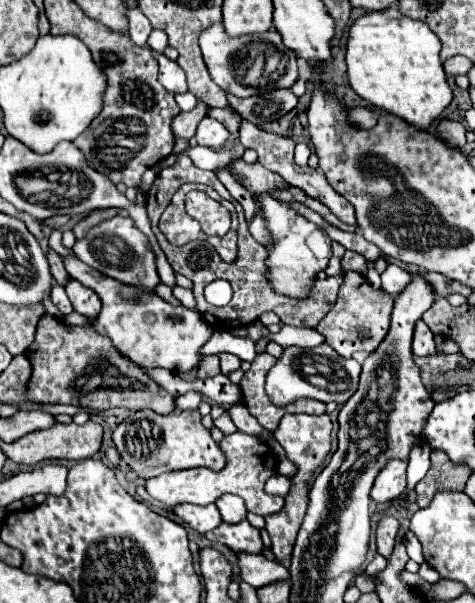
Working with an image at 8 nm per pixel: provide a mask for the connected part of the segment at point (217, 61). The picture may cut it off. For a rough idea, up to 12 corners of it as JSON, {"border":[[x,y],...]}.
{"border":[[277,30],[201,32],[213,82],[239,98],[291,88],[297,54]]}

